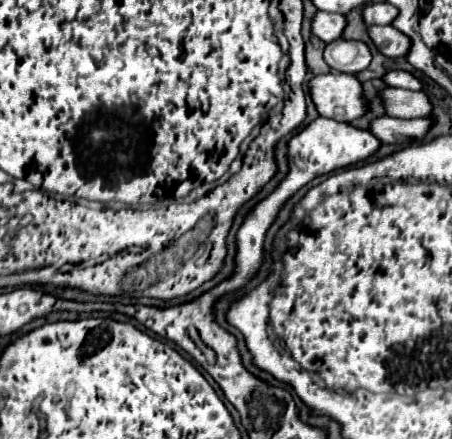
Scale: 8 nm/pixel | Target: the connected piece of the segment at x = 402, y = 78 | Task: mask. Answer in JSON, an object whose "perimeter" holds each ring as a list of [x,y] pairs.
{"perimeter":[[[388,71],[382,81],[388,85],[388,87],[402,87],[402,89],[408,89],[408,87],[422,87],[422,83],[408,71]]]}

